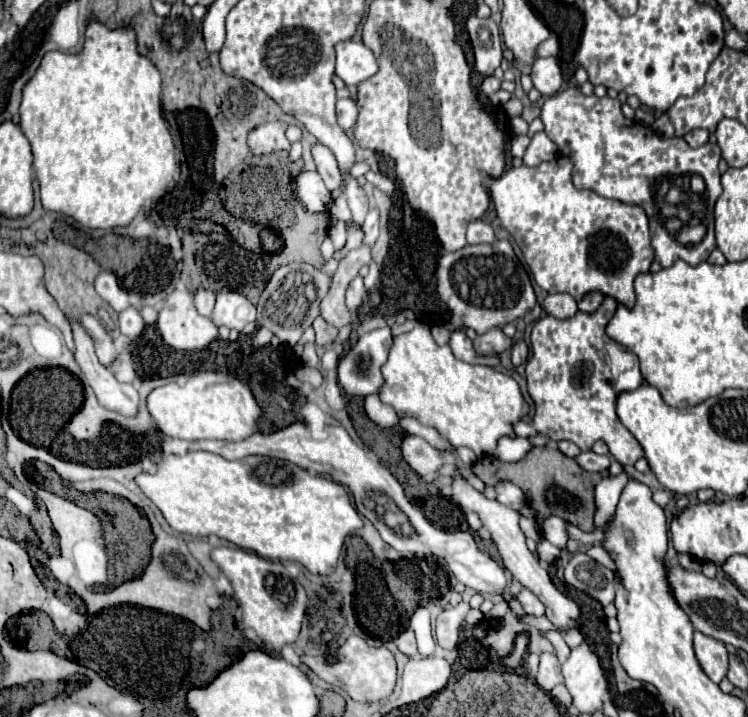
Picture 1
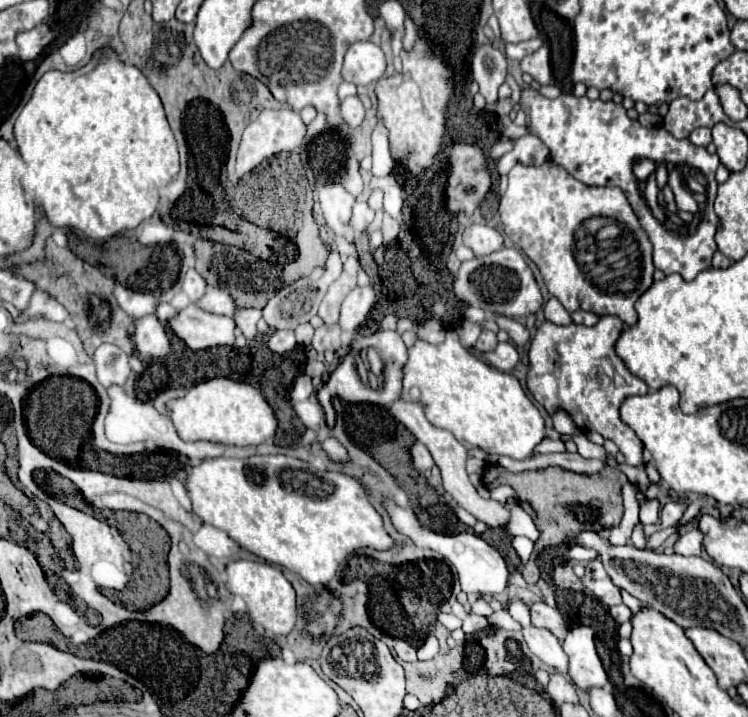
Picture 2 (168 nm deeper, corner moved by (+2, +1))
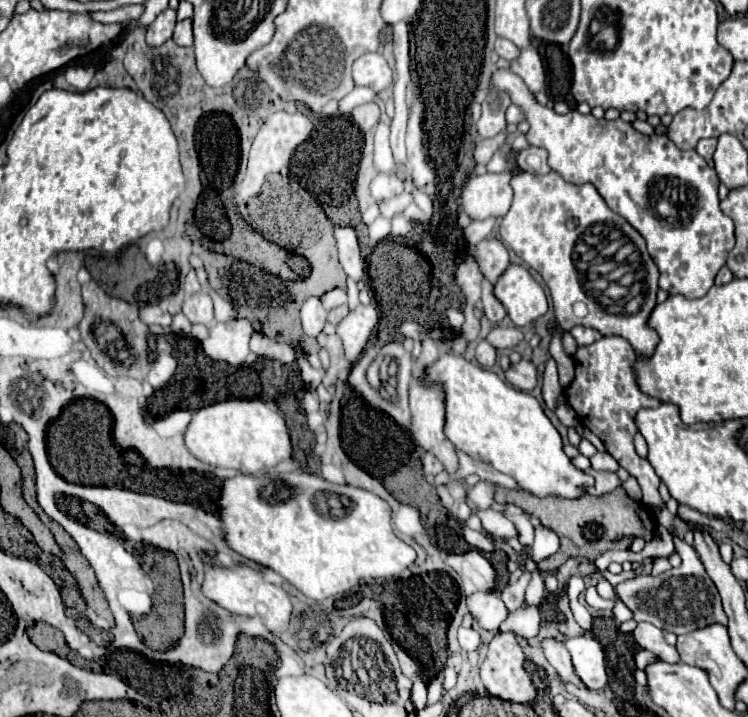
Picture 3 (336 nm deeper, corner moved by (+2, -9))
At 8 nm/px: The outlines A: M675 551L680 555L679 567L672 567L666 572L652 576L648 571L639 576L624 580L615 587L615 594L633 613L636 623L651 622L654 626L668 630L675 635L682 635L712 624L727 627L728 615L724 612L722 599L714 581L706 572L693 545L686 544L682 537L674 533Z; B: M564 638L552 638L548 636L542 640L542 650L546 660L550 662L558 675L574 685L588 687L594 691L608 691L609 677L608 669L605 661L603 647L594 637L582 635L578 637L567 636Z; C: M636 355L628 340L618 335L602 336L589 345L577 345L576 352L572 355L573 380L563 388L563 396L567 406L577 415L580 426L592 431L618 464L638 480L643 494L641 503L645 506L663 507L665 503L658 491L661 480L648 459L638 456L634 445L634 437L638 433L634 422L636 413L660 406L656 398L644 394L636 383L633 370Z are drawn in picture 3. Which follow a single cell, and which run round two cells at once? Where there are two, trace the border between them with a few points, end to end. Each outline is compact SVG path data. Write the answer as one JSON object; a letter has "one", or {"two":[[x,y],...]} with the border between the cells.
{"A":"one","B":{"two":[[563,640],[564,647],[570,656],[574,674],[585,686]]},"C":"one"}

